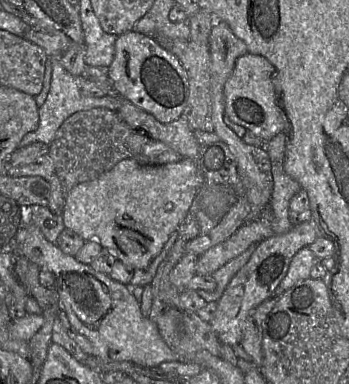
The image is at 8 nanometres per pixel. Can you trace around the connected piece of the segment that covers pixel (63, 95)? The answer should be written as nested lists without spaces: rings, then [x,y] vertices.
[[[49,57],[52,64],[52,78],[50,90],[44,104],[39,107],[39,125],[38,128],[27,133],[21,140],[19,147],[28,146],[34,142],[42,142],[49,145],[62,123],[71,115],[79,111],[87,111],[93,108],[106,108],[112,111],[117,111],[122,105],[122,100],[119,95],[112,93],[104,97],[89,97],[81,94],[83,84],[86,78],[82,75],[74,76],[68,73],[62,66],[59,57]]]

